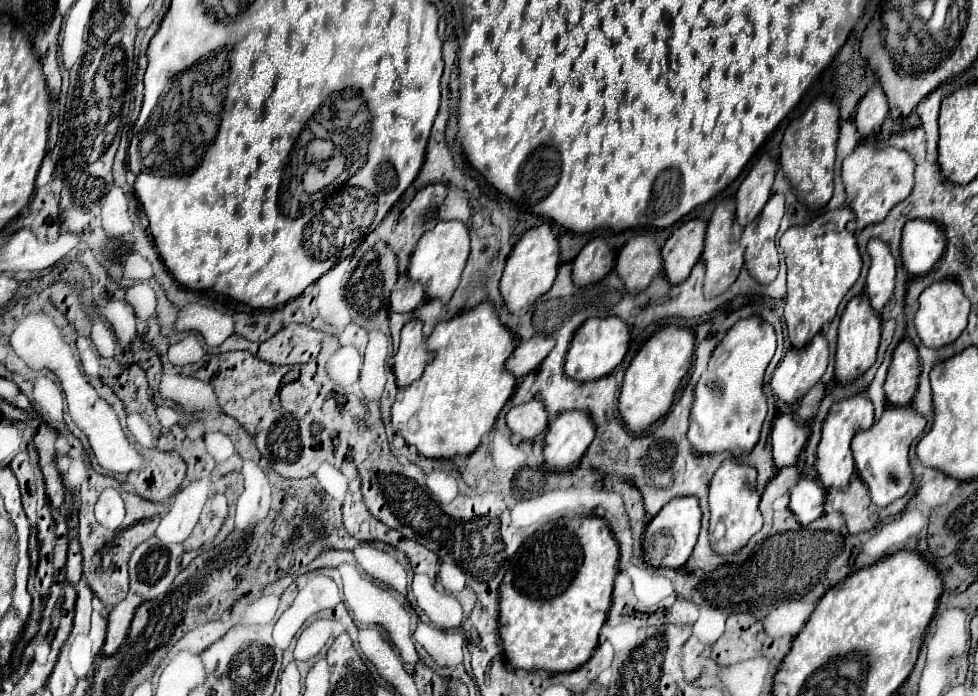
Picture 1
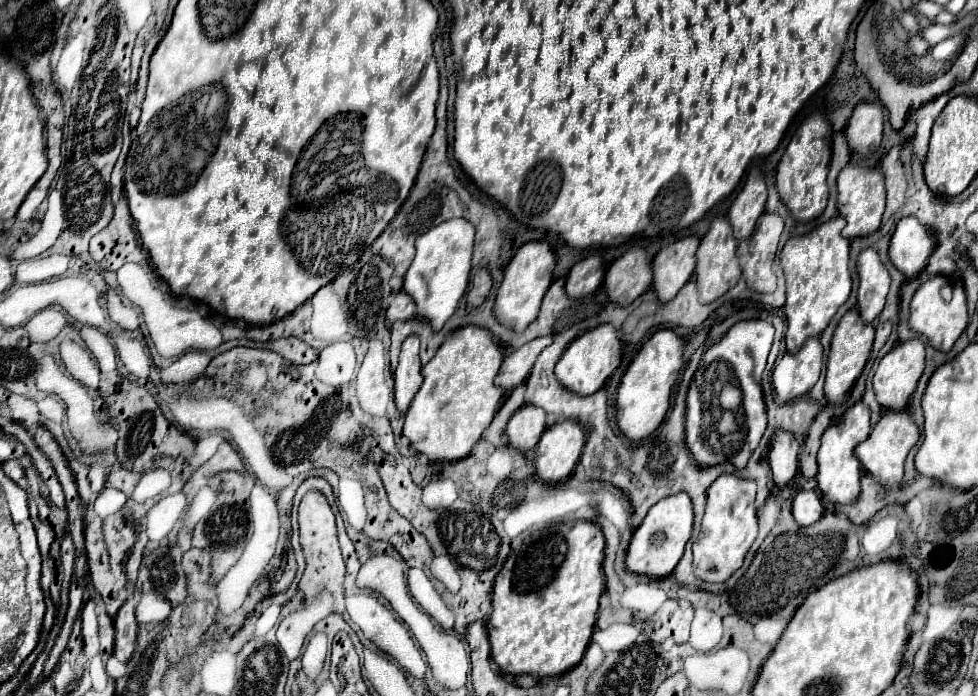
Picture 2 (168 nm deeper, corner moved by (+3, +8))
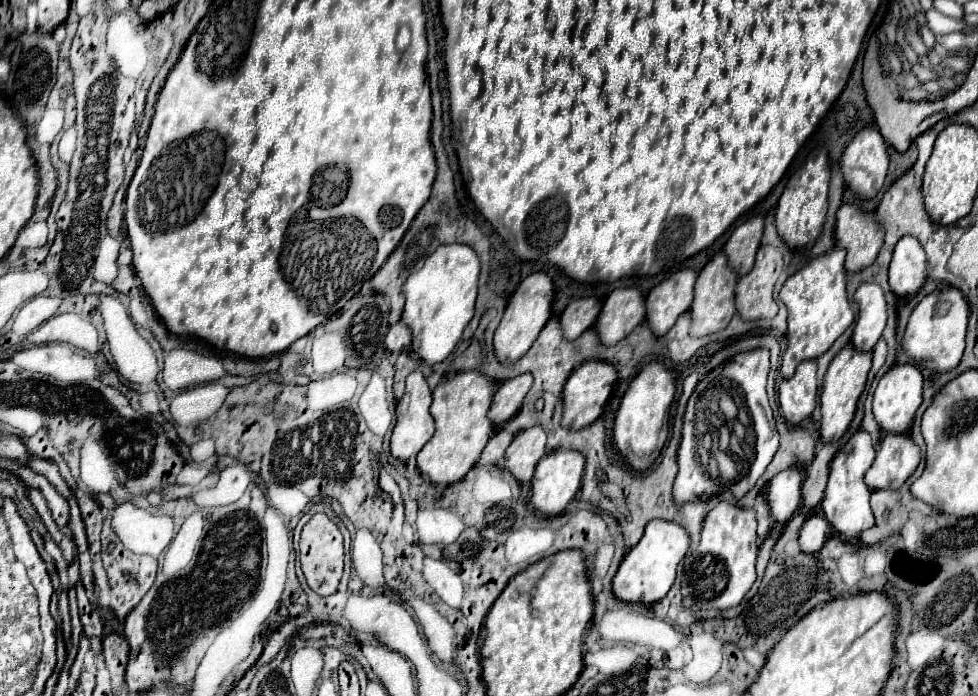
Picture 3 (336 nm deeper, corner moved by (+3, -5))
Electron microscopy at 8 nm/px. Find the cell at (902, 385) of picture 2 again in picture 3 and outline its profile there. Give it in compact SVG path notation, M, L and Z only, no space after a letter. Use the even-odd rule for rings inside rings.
M896 364L890 368L878 382L874 392L874 418L884 432L908 432L912 426L912 418L922 404L922 374L912 364Z

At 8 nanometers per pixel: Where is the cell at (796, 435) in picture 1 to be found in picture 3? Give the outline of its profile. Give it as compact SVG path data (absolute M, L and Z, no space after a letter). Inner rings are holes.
M796 466L778 472L770 480L766 500L770 504L776 522L784 524L792 518L792 514L800 504L800 486L802 486L802 472Z

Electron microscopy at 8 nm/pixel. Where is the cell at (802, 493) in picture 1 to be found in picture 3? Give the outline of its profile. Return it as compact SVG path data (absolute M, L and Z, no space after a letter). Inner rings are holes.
M812 514L810 518L806 518L806 522L800 528L800 548L802 552L818 552L824 542L830 538L832 528L830 524L824 520L824 516L820 514Z

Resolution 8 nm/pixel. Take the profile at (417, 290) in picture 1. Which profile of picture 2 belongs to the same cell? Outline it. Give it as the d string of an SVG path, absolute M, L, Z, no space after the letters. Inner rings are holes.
M400 291L386 311L386 321L392 325L394 321L408 321L408 319L414 319L414 301L410 299L410 295Z

